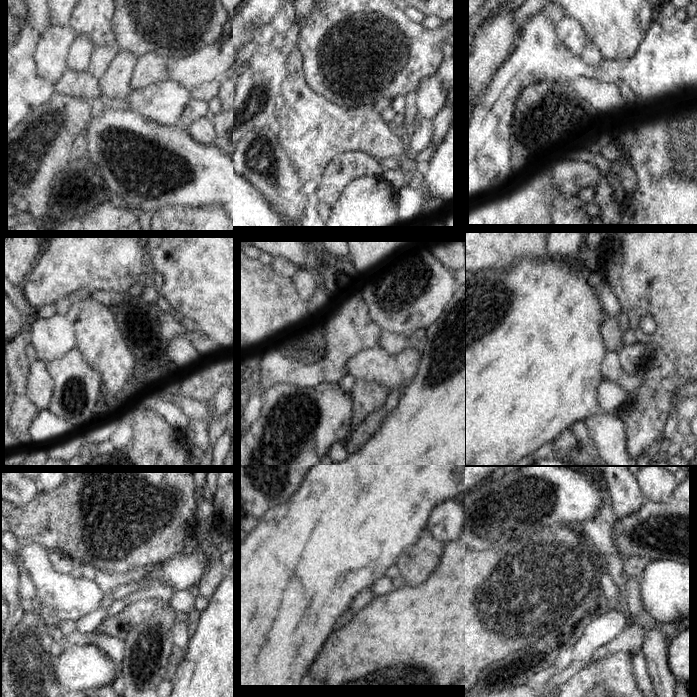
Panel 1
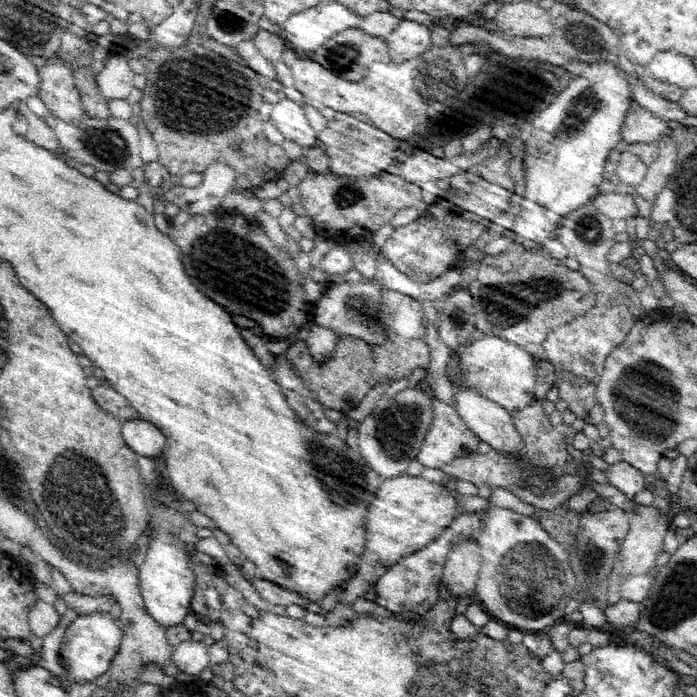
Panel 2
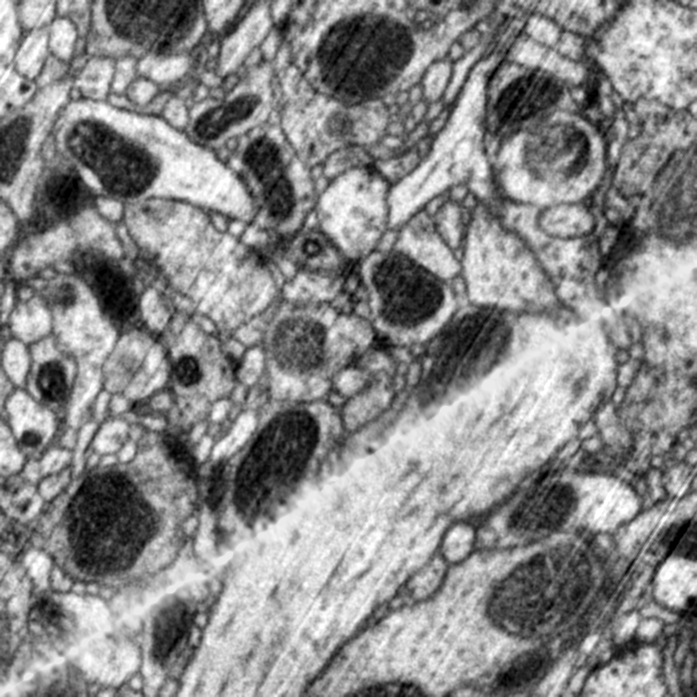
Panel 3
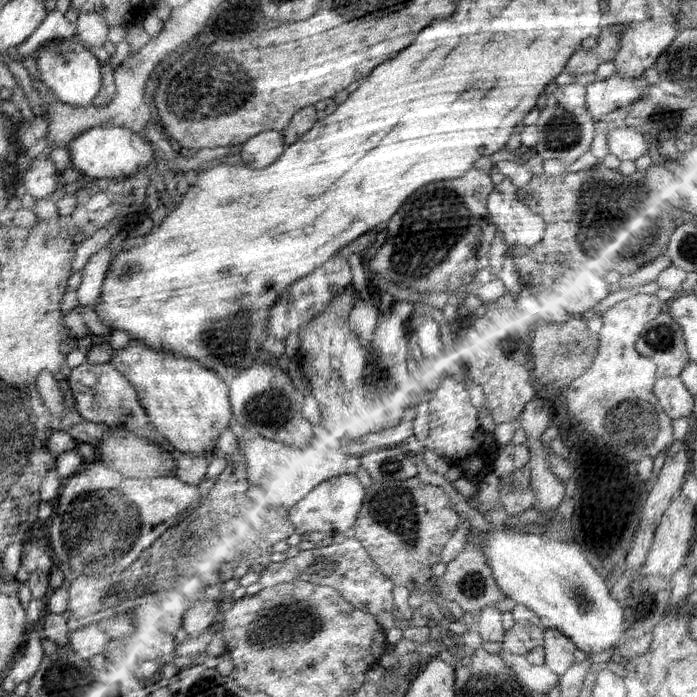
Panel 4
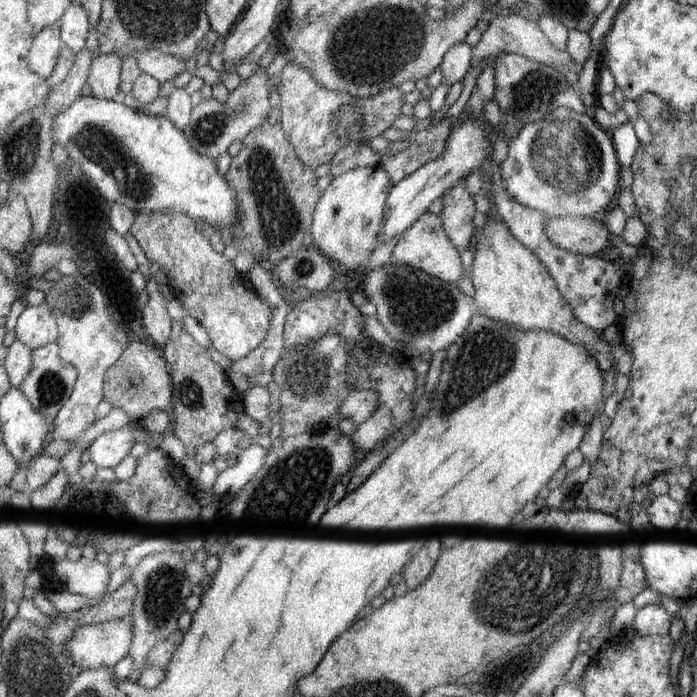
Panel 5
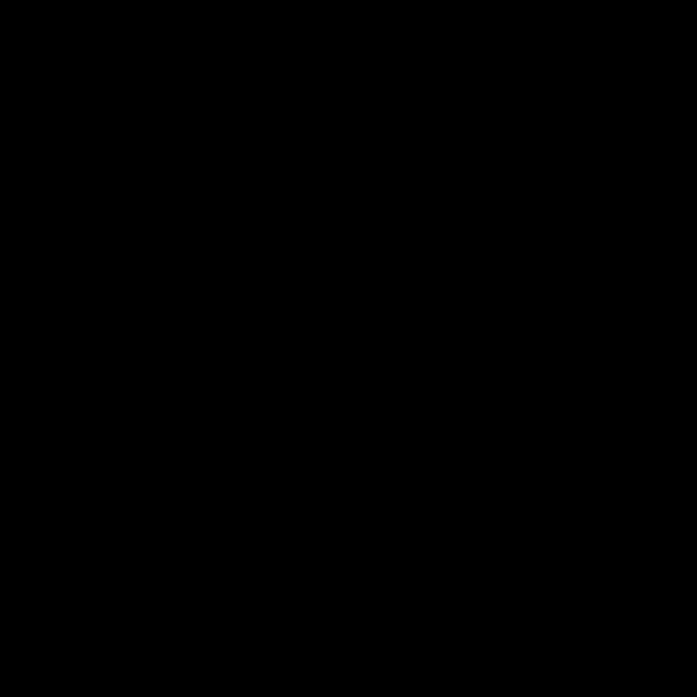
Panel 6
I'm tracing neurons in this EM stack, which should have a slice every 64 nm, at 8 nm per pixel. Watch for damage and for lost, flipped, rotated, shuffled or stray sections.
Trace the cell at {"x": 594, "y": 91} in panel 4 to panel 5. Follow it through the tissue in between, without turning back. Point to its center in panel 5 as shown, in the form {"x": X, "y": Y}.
{"x": 101, "y": 646}

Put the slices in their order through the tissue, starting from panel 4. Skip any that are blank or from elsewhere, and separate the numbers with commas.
4, 2, 5, 3, 1

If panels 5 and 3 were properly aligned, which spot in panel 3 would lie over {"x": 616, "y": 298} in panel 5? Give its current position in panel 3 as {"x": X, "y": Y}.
{"x": 597, "y": 278}

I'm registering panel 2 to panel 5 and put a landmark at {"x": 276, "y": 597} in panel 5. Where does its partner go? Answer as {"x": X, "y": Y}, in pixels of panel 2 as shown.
{"x": 91, "y": 249}

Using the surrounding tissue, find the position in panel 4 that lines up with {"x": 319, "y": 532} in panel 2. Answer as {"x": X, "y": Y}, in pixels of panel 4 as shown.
{"x": 164, "y": 310}

